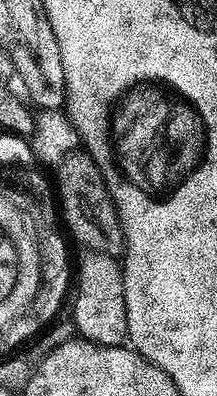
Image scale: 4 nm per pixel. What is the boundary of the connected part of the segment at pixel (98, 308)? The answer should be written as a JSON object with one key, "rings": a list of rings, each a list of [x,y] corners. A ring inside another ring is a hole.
{"rings":[[[85,252],[82,255],[81,263],[75,266],[77,299],[73,302],[73,322],[77,325],[76,333],[97,346],[120,346],[129,337],[122,263],[106,254]]]}

